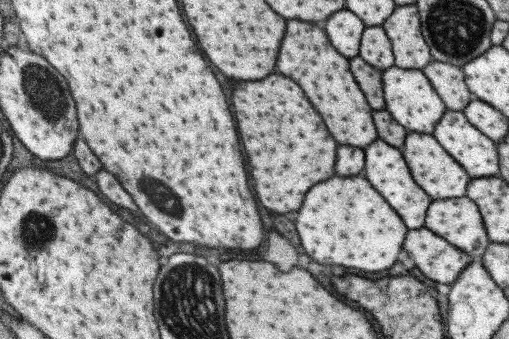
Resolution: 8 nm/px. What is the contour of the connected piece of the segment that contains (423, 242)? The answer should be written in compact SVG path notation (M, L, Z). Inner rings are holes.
M426 228L408 230L402 248L406 250L408 258L412 258L414 266L426 274L426 278L440 284L451 285L460 270L470 262L470 256L458 252L454 246Z

